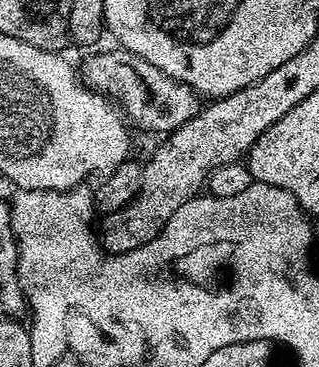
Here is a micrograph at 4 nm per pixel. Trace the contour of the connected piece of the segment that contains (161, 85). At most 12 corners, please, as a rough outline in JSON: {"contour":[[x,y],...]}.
{"contour":[[128,49],[93,54],[83,83],[136,130],[166,135],[199,114],[191,86]]}

